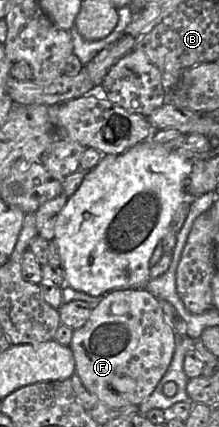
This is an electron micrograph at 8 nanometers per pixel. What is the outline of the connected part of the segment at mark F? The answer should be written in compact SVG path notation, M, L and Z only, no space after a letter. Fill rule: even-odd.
M113 290L102 297L100 302L94 307L87 322L81 328L74 331L69 347L75 360L75 373L79 376L86 389L107 406L120 409L128 405L139 406L153 393L172 361L176 349L176 333L162 310L161 302L148 290Z

